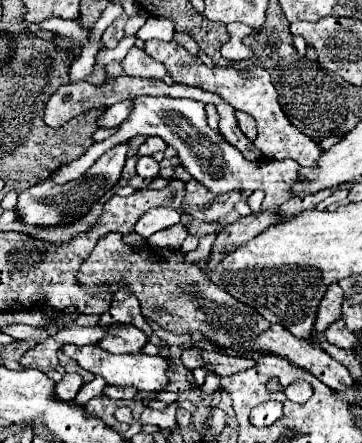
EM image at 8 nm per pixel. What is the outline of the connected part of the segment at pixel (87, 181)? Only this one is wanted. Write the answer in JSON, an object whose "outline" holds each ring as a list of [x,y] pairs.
{"outline":[[[121,144],[117,148],[107,150],[87,172],[83,178],[69,182],[65,186],[57,186],[57,192],[51,192],[51,196],[47,198],[39,198],[35,196],[31,206],[17,206],[17,212],[21,216],[21,220],[25,220],[27,224],[35,224],[35,226],[55,226],[55,224],[65,224],[65,222],[73,222],[75,218],[87,214],[89,206],[99,200],[107,190],[111,190],[119,176],[121,176],[121,168],[125,164],[127,158],[127,144]]]}

